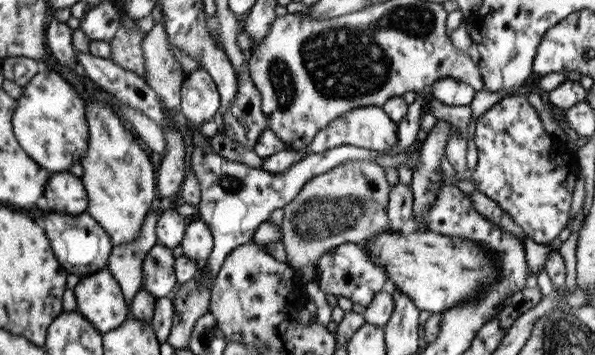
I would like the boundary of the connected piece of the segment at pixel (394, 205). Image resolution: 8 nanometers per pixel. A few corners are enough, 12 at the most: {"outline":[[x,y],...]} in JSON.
{"outline":[[397,181],[389,187],[389,231],[400,233],[412,217],[412,188]]}

